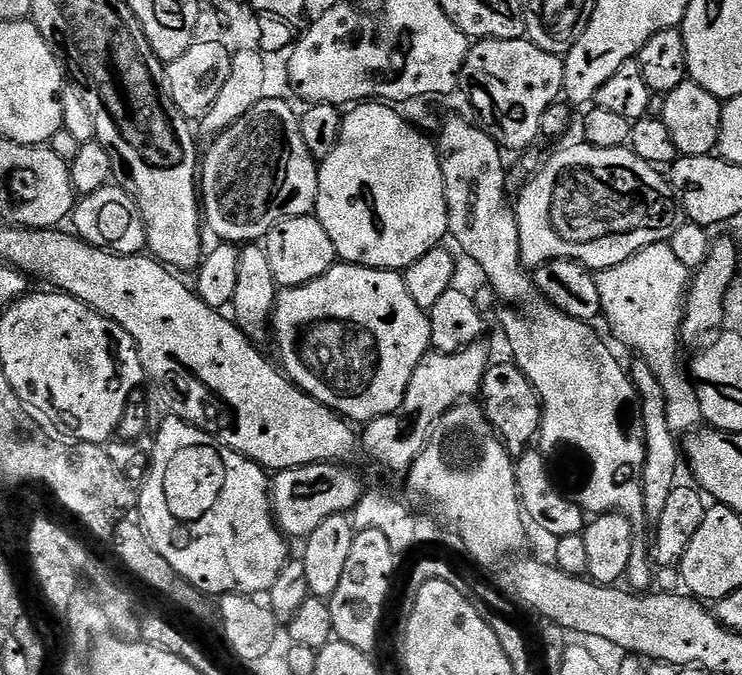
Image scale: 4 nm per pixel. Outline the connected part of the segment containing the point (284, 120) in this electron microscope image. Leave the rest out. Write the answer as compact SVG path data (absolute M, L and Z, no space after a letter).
M262 99L247 112L234 126L230 126L219 136L211 141L208 154L202 158L202 216L206 221L206 228L209 233L213 232L221 241L244 246L249 242L260 242L267 237L268 231L280 220L289 220L291 216L306 216L316 211L316 199L318 198L318 174L320 173L318 161L310 154L306 142L302 138L300 129L300 116L292 109L293 105L287 100L265 100Z

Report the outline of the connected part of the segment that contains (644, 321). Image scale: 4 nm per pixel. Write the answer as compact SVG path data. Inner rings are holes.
M671 243L646 246L626 262L595 273L600 311L613 324L612 332L628 348L633 348L654 370L654 378L665 392L666 418L675 434L691 433L701 427L704 415L693 381L680 373L676 343L682 340L684 301L690 283L690 270L678 262Z

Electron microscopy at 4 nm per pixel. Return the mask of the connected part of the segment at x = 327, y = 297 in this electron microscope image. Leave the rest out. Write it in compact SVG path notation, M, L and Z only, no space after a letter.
M337 262L326 274L314 278L314 282L306 282L297 288L283 289L277 295L276 307L272 309L270 328L271 331L276 331L276 348L280 351L278 364L284 375L307 396L313 396L319 404L325 404L327 408L331 408L333 412L339 412L341 416L352 422L377 420L399 410L406 398L406 386L410 386L410 378L414 374L418 362L422 362L422 358L432 348L432 321L429 313L420 308L418 302L414 302L403 275L399 271L387 268L364 268L361 264Z

